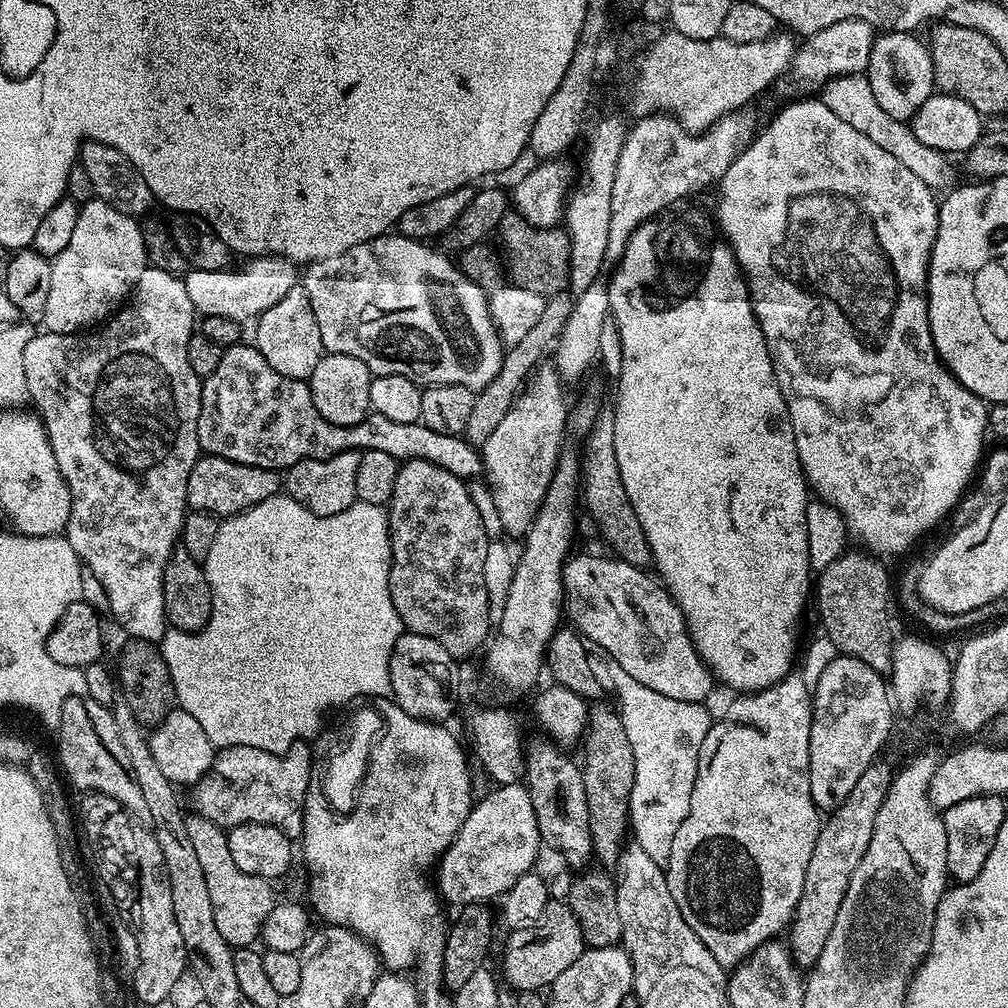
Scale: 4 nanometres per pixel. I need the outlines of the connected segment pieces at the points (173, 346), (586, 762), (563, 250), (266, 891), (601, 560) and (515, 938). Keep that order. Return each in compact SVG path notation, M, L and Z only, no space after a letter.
M149 266L142 270L142 278L138 278L126 306L121 307L107 322L101 323L95 330L84 330L79 334L75 332L54 334L47 330L41 331L41 336L40 333L33 334L30 342L26 342L26 358L22 358L22 366L26 366L27 399L36 403L35 411L48 432L58 468L72 495L66 538L74 554L78 554L78 558L86 565L91 579L93 576L104 587L104 592L108 595L109 610L118 619L128 620L129 626L136 631L133 632L136 634L148 634L144 632L160 634L169 627L164 601L164 567L170 562L170 554L178 547L180 531L184 525L185 515L189 511L186 482L190 478L190 470L194 470L197 460L202 455L198 442L202 378L194 374L194 366L190 366L188 357L188 343L194 335L197 324L198 313L194 302L190 302L190 294L186 294L183 279L174 274L166 274L166 270Z
M600 700L593 701L588 707L588 724L582 742L586 750L586 756L584 760L582 759L581 772L583 774L583 788L586 790L593 855L597 861L600 860L599 865L601 867L612 868L617 865L620 859L630 828L628 799L634 784L635 768L634 755L624 729L623 720L613 707L611 709L608 705L602 703L603 701Z
M505 218L500 223L499 236L504 243L502 256L506 261L506 276L511 283L546 298L567 289L571 268L571 238L563 227L535 228L519 218Z
M195 814L185 815L185 820L186 831L190 834L190 842L194 845L198 862L202 866L202 875L206 878L210 906L214 909L214 922L218 931L234 950L255 945L260 940L260 931L266 922L266 916L278 903L278 896L272 893L273 885L254 874L246 874L234 864L234 858L230 858L225 829L210 822L210 818Z
M569 555L564 563L564 612L572 621L571 627L589 645L597 644L607 657L620 664L623 670L635 679L680 702L701 703L707 701L712 692L714 677L711 668L705 664L696 643L688 633L688 623L684 621L684 611L676 605L668 589L651 571L635 568L624 560L608 556Z
M549 899L546 910L542 910L542 918L538 918L533 928L518 928L509 936L512 937L504 944L504 976L508 979L507 987L517 993L551 989L554 978L558 978L558 974L562 974L562 970L567 970L572 963L578 962L586 947L578 918L563 899Z

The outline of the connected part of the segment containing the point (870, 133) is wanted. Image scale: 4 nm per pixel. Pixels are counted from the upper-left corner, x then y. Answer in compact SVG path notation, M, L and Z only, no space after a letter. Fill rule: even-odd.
M867 75L839 76L828 81L823 85L822 99L826 106L830 106L830 110L834 110L834 114L838 114L838 118L842 118L842 122L850 122L854 130L866 134L866 138L882 146L886 154L894 154L894 158L898 158L898 162L902 162L906 170L922 178L922 182L926 182L928 188L941 190L940 188L948 188L955 182L956 168L948 161L951 159L945 153L930 150L930 146L918 142L918 138L914 138L911 127L905 121L890 118L890 114L886 114L886 110L878 106L878 98L874 98L874 90L870 90Z

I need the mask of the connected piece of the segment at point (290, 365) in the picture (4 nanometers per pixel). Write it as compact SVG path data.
M297 286L278 302L275 308L266 310L255 321L256 340L254 346L278 370L278 374L286 374L286 378L307 381L314 374L314 366L326 354L322 346L322 334L318 334L318 318L314 318L314 306L310 306L310 298L303 287Z

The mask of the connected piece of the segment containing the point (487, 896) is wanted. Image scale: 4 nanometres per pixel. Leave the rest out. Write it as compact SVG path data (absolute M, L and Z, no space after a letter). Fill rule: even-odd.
M517 782L493 789L493 792L486 793L481 800L479 797L473 803L454 842L444 851L434 868L437 893L455 906L492 902L495 896L496 899L503 897L522 874L537 867L536 855L542 849L542 841L527 787Z

